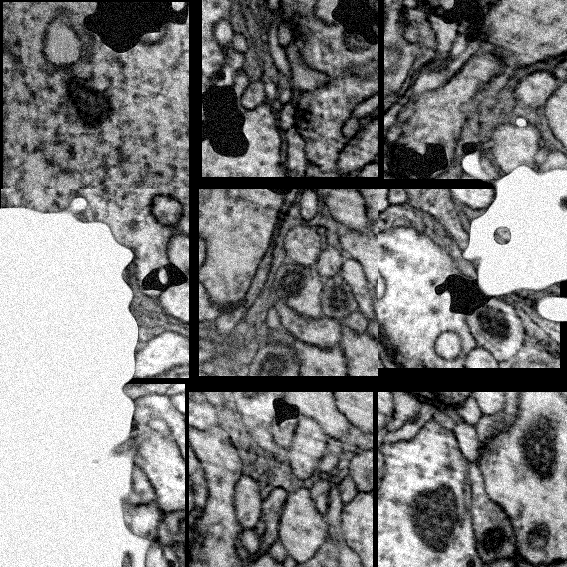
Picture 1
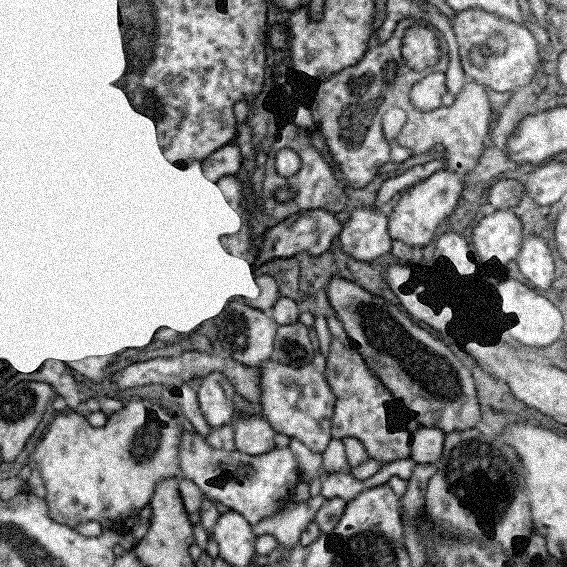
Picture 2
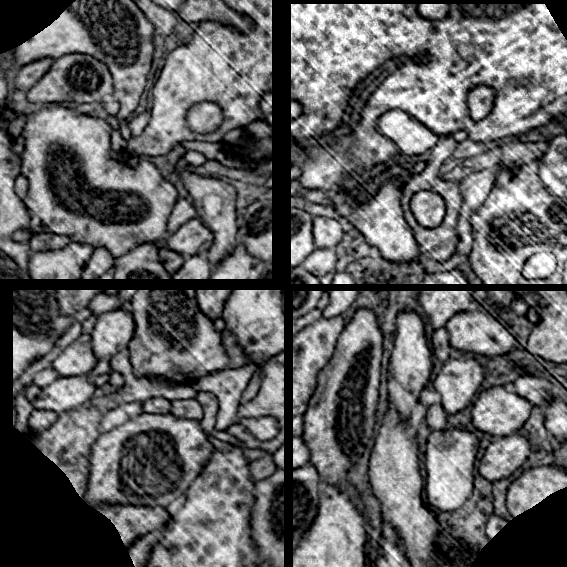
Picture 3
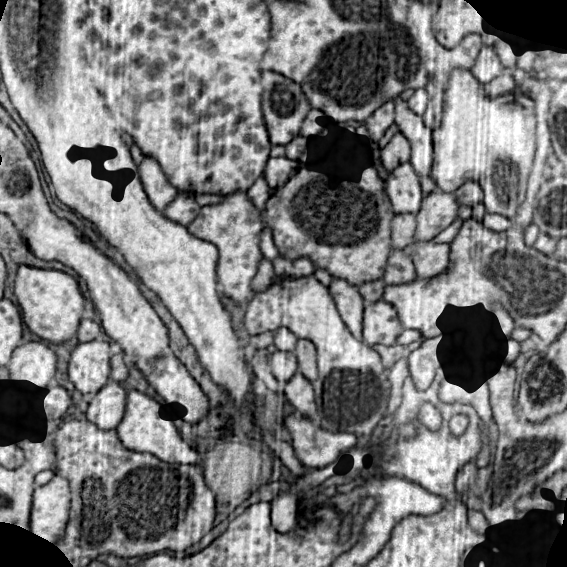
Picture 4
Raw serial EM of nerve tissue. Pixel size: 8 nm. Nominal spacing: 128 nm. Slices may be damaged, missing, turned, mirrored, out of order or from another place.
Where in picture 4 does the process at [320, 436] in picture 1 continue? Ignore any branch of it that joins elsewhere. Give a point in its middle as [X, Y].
[345, 295]

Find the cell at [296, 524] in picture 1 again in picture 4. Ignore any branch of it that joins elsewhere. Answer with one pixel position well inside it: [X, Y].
[403, 187]

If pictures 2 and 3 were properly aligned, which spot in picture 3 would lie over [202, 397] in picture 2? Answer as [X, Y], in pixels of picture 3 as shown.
[188, 231]

